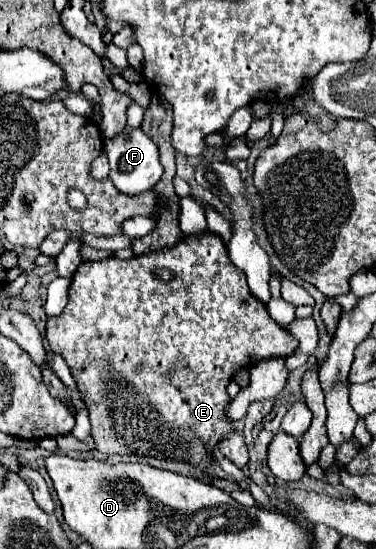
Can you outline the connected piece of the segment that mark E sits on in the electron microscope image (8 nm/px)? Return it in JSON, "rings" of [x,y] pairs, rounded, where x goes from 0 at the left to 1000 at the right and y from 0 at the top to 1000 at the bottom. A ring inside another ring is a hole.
{"rings":[[[564,423],[537,426],[537,430],[495,430],[484,434],[468,448],[415,455],[399,463],[356,466],[346,474],[319,474],[309,466],[261,474],[261,477],[218,477],[191,503],[186,517],[186,546],[176,561],[165,565],[160,576],[138,576],[122,583],[122,619],[133,627],[138,641],[160,641],[191,678],[191,689],[202,692],[202,707],[213,718],[213,729],[229,736],[234,761],[245,772],[245,801],[255,816],[271,827],[367,827],[367,831],[415,831],[415,834],[452,834],[452,838],[479,838],[500,842],[527,852],[553,852],[569,838],[569,820],[580,816],[580,805],[590,805],[606,791],[628,783],[622,769],[601,758],[601,740],[612,736],[612,721],[601,714],[601,703],[617,692],[617,681],[633,670],[665,667],[686,656],[718,652],[718,648],[771,648],[793,634],[793,619],[750,597],[739,587],[729,587],[707,565],[707,554],[691,550],[670,532],[660,528],[654,503],[638,488],[628,488],[606,466],[601,444]],[[415,488],[447,488],[463,495],[463,506],[452,514],[426,514],[410,503]]]}

